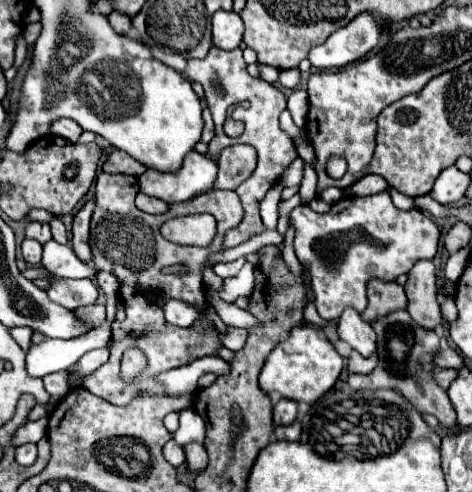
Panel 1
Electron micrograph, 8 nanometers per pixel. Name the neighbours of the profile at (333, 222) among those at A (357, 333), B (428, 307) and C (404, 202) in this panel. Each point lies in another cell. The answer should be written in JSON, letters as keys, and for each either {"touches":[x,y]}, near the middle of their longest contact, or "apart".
{"A":{"touches":[347,308]},"B":{"touches":[416,261]},"C":{"touches":[396,205]}}

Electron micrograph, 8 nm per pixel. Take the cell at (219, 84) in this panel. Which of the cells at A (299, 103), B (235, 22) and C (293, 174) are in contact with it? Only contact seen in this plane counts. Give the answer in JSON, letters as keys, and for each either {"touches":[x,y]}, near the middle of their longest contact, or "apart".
{"A":{"touches":[285,101]},"B":{"touches":[224,50]},"C":{"touches":[286,169]}}

